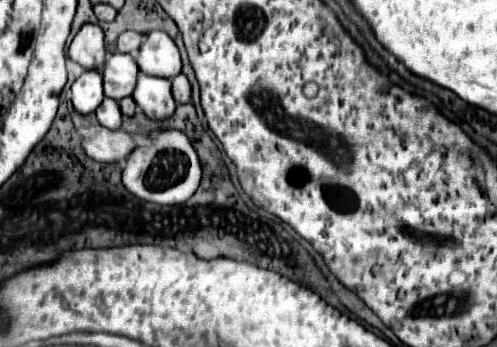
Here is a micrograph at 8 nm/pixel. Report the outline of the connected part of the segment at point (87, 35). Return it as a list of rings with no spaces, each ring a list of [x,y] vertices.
[[[86,23],[76,33],[76,37],[70,43],[70,59],[80,63],[84,69],[104,69],[106,61],[106,43],[104,33],[98,25]]]

